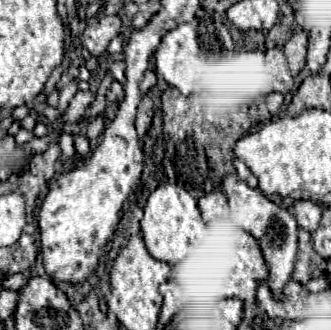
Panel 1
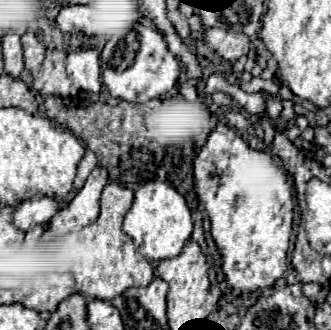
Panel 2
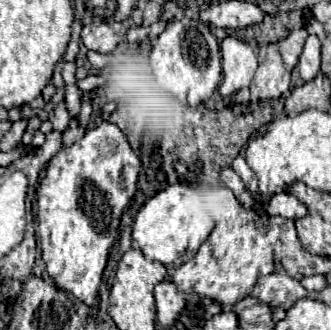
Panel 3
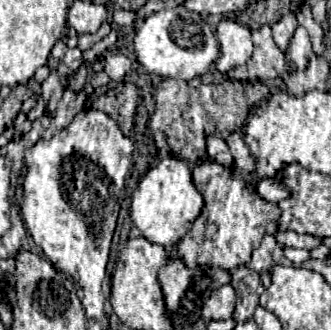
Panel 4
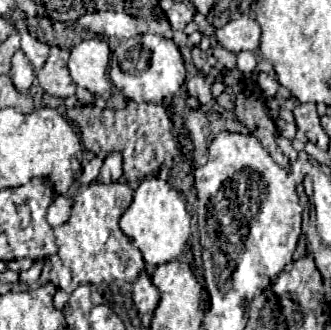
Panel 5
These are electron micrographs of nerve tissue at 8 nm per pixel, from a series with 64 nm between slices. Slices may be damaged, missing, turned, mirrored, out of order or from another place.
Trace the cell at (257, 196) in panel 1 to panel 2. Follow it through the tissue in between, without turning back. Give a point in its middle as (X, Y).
(85, 207)

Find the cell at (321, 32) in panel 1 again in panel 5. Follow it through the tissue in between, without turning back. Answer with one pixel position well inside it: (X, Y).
(22, 74)

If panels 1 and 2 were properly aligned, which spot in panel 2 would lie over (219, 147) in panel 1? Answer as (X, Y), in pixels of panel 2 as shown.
(104, 149)

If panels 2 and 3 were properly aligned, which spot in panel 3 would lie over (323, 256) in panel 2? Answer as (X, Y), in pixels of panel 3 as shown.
(9, 250)

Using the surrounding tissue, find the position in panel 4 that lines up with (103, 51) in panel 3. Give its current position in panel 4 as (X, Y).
(90, 32)

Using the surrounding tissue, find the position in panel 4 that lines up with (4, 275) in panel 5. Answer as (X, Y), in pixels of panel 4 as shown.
(316, 251)

